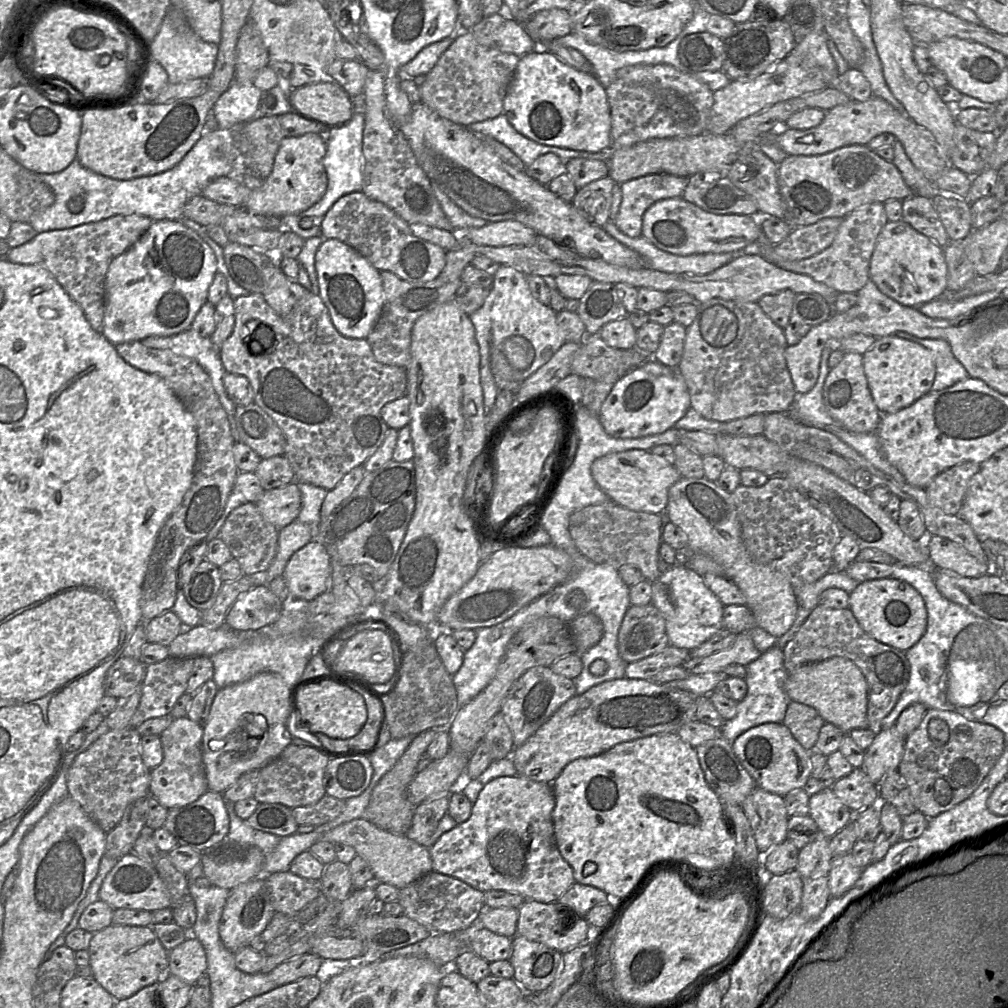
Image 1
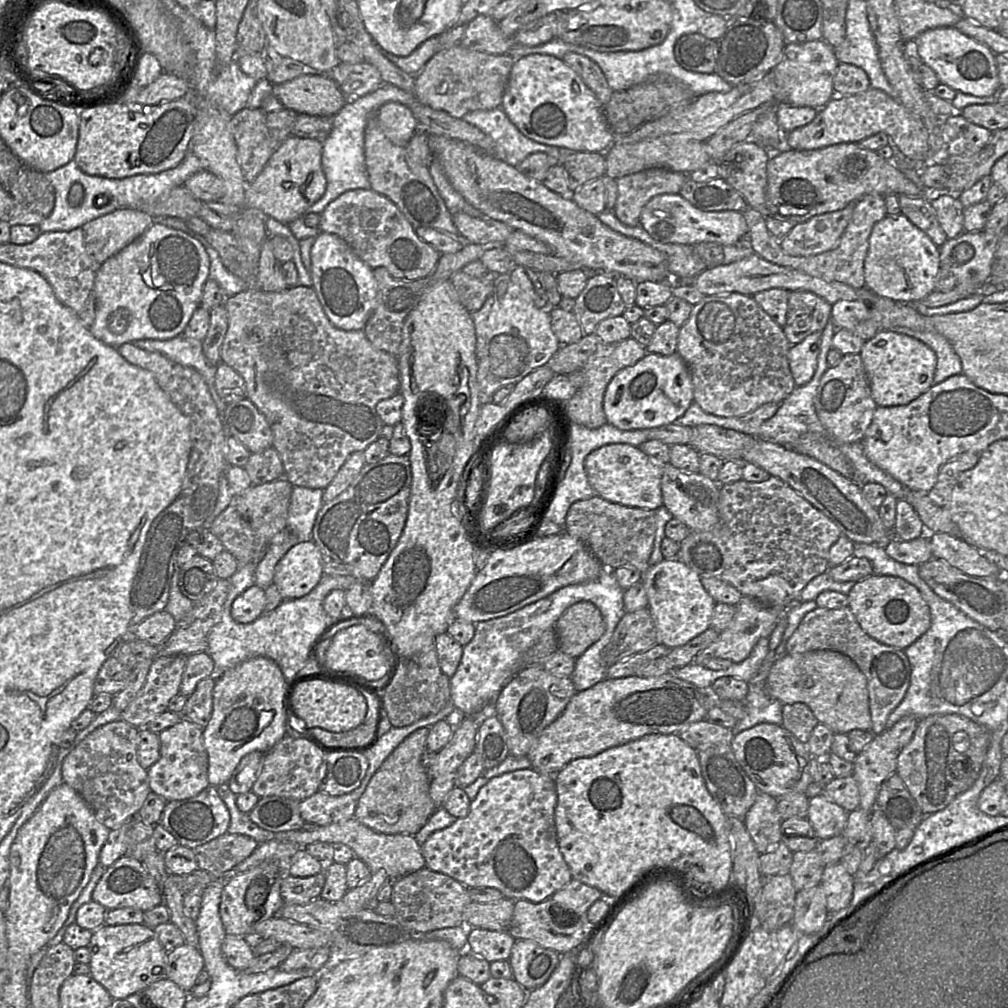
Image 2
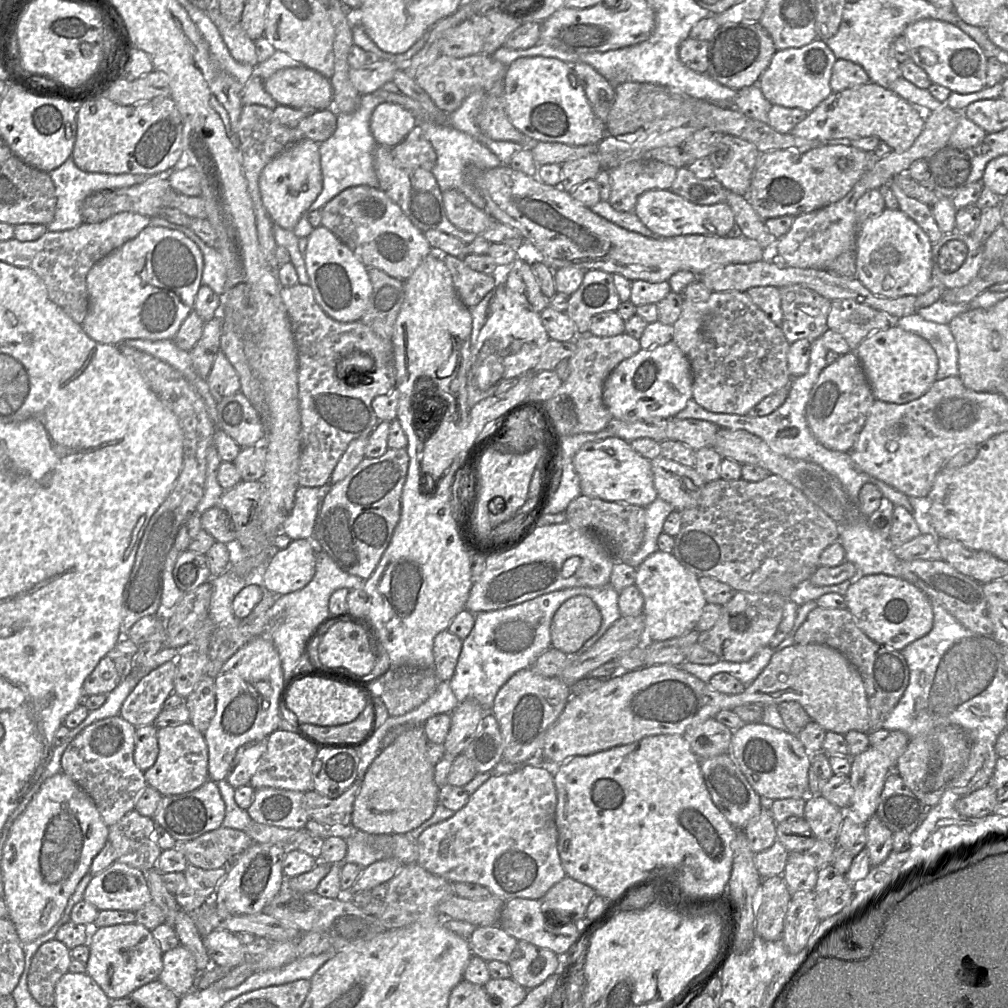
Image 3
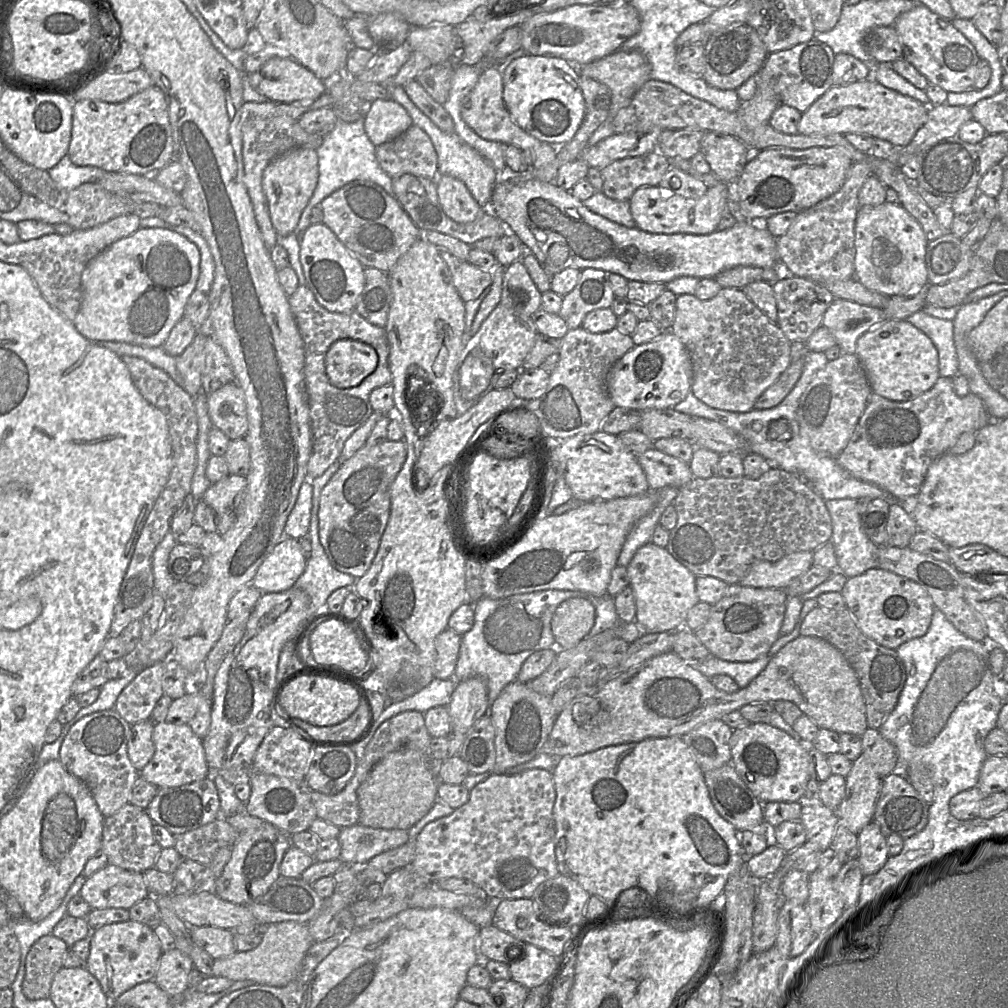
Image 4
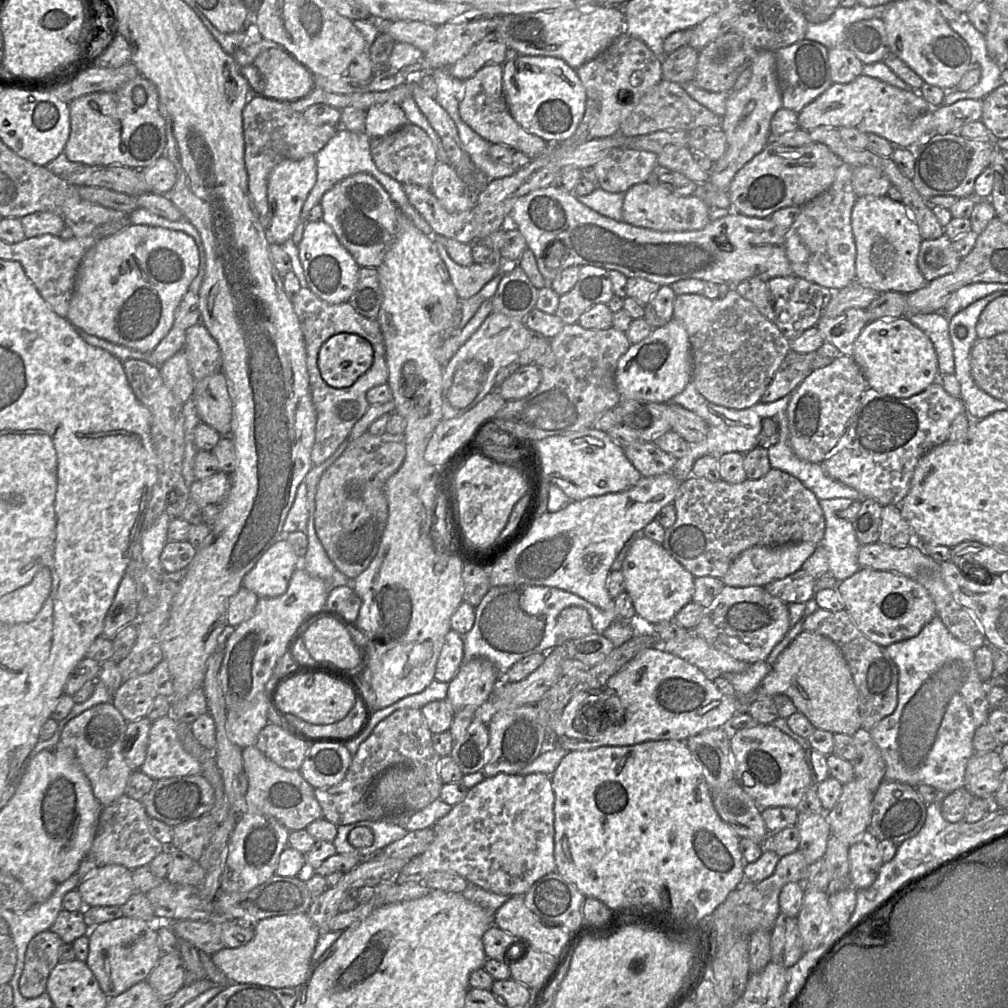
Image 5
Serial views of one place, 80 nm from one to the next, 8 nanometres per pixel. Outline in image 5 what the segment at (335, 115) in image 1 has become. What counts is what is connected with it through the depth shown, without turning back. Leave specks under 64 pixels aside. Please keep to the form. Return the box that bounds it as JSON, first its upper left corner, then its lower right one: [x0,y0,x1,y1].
[240,48,315,102]

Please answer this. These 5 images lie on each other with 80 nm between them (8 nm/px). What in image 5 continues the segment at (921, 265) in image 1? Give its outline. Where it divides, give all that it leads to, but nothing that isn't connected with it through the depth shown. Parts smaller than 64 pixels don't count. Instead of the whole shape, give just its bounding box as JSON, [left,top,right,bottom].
[851,195,929,294]

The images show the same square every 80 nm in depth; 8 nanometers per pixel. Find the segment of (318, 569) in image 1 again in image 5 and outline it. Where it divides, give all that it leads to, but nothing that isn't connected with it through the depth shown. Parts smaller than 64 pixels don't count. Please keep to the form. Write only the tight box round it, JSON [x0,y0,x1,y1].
[242,539,301,598]

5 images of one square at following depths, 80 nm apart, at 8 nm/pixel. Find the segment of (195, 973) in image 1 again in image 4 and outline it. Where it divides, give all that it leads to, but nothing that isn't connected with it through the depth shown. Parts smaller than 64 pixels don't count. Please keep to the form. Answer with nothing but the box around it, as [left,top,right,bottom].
[153,948,193,997]

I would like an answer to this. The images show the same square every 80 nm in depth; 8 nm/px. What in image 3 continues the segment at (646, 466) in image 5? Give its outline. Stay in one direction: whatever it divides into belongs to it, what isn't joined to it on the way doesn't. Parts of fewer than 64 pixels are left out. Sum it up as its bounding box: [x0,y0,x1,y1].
[650,456,705,512]

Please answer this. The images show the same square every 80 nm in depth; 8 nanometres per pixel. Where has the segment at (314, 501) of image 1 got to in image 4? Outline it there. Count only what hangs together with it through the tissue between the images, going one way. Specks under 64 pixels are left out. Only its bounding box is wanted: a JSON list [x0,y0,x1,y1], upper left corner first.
[284,480,313,539]

